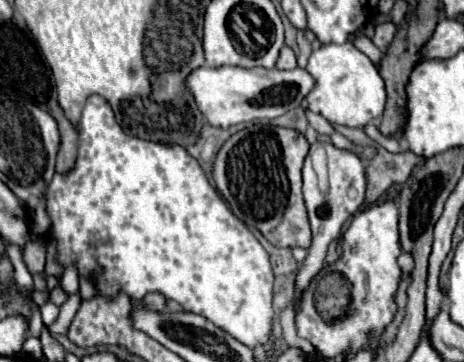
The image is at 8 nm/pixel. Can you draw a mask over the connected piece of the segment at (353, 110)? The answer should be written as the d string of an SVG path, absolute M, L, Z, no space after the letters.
M352 42L344 44L324 44L312 52L308 58L306 70L314 78L314 88L306 96L308 108L316 114L322 114L328 122L346 124L346 126L364 126L374 118L382 116L386 104L384 80L378 74L378 68L364 56Z

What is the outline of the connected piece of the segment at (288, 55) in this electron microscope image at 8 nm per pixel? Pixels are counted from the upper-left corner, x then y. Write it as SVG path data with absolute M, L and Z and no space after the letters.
M288 46L282 48L280 58L278 58L278 62L276 62L276 68L278 68L278 70L292 70L292 68L296 68L296 56L294 56L292 48L288 48Z

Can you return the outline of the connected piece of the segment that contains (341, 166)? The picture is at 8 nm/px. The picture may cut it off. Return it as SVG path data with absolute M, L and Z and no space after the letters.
M330 142L320 144L318 148L324 150L326 154L326 168L324 174L320 168L314 168L312 162L312 154L308 154L306 162L304 162L304 202L308 208L308 216L310 216L310 226L312 226L312 246L308 250L306 260L300 266L296 284L298 284L298 294L296 294L296 302L302 294L302 290L308 286L308 280L312 280L312 276L316 276L316 272L320 272L320 268L324 266L324 256L326 256L326 248L332 240L336 240L342 232L342 224L346 222L348 216L352 216L364 202L364 194L366 194L366 170L362 166L362 160L350 152L350 150L340 150L334 148Z

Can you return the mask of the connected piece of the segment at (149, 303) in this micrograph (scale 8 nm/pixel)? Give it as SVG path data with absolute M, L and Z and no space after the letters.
M152 292L152 294L147 294L144 298L145 304L149 309L156 310L160 312L162 308L164 308L164 304L166 304L166 298L164 296L160 296L158 292Z

